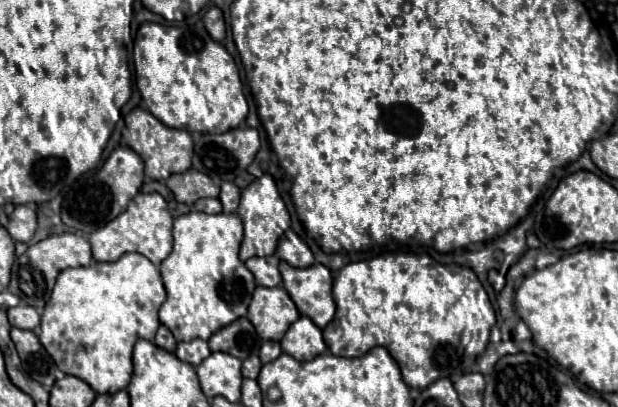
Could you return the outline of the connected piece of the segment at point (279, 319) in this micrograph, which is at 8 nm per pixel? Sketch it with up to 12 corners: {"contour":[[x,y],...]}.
{"contour":[[257,287],[247,319],[279,341],[299,319],[283,287]]}

